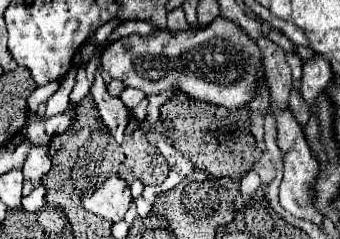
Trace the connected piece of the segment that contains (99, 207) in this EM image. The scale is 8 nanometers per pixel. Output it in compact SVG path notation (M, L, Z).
M115 175L107 177L105 183L93 193L93 215L99 215L113 223L125 217L129 205L131 205L131 191L127 183Z

